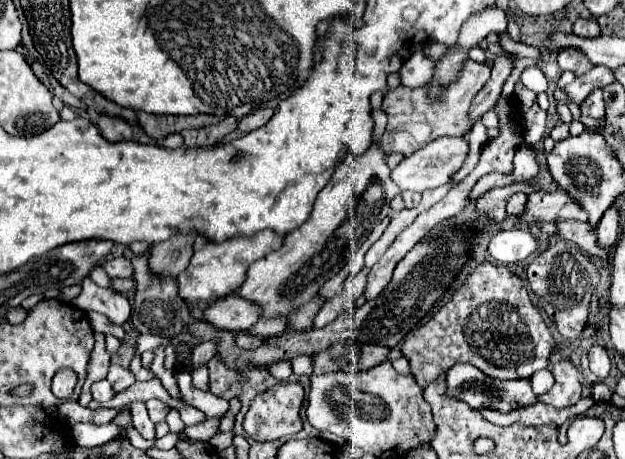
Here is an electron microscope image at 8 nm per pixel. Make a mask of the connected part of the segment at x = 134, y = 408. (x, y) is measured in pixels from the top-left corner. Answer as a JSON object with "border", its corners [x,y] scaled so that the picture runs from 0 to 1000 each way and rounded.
{"border":[[[214,874],[208,878],[208,900],[211,900],[211,922],[214,930],[224,939],[224,948],[230,956],[246,956],[246,922],[240,917],[237,908],[237,895],[234,895],[234,878],[230,874]]]}

